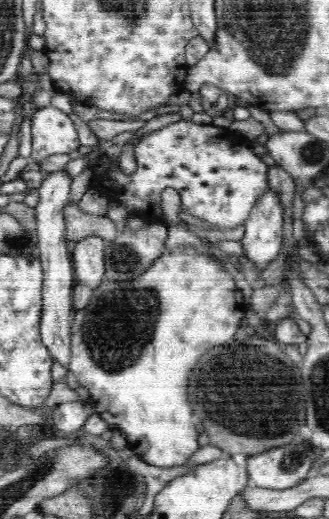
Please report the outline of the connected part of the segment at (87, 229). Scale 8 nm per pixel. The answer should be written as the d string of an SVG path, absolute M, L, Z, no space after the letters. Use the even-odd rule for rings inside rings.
M69 199L64 205L63 214L67 240L78 242L96 236L110 243L118 233L112 220L88 214L82 211L77 204L72 204Z

